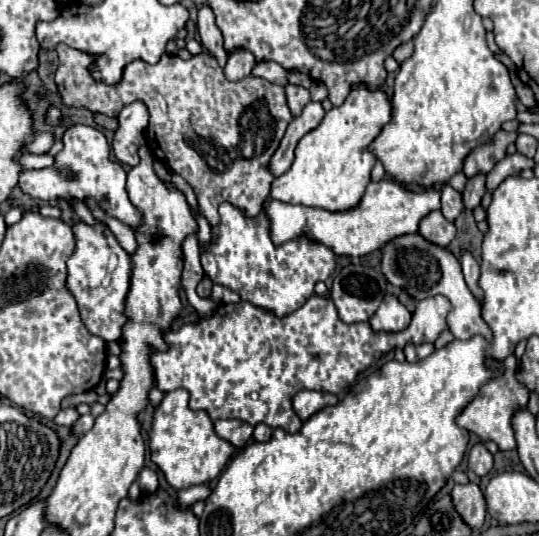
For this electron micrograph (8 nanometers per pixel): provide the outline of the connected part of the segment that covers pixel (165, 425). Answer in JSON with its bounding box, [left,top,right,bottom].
[148,388,234,490]

